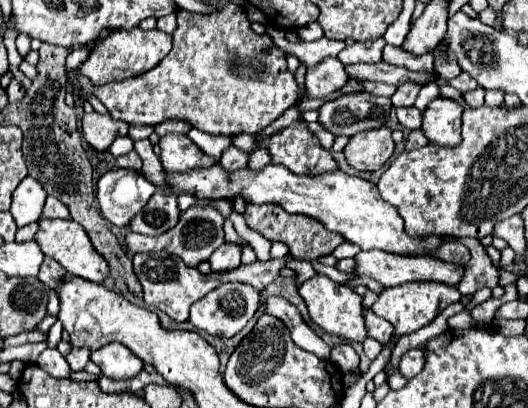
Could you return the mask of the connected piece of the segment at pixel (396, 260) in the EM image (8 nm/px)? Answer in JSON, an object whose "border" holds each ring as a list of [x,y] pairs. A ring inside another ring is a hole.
{"border":[[[368,250],[368,252],[356,254],[354,260],[356,260],[356,268],[354,268],[356,276],[374,278],[384,288],[400,286],[400,284],[414,282],[414,280],[432,280],[432,282],[444,282],[444,284],[456,286],[464,274],[462,266],[448,264],[448,262],[442,262],[432,256],[400,256],[400,254],[390,254],[390,252],[382,252],[382,250]]]}

